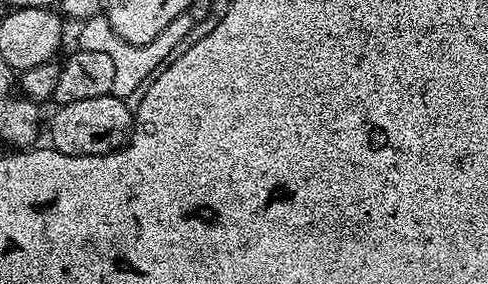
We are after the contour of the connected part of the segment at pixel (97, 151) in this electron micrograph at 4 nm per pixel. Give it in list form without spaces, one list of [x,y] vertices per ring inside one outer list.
[[[110,94],[105,97],[92,97],[86,101],[64,103],[58,108],[59,112],[51,119],[50,146],[66,155],[89,157],[90,155],[107,155],[110,151],[118,151],[130,140],[133,130],[133,112],[126,108],[124,100]]]

